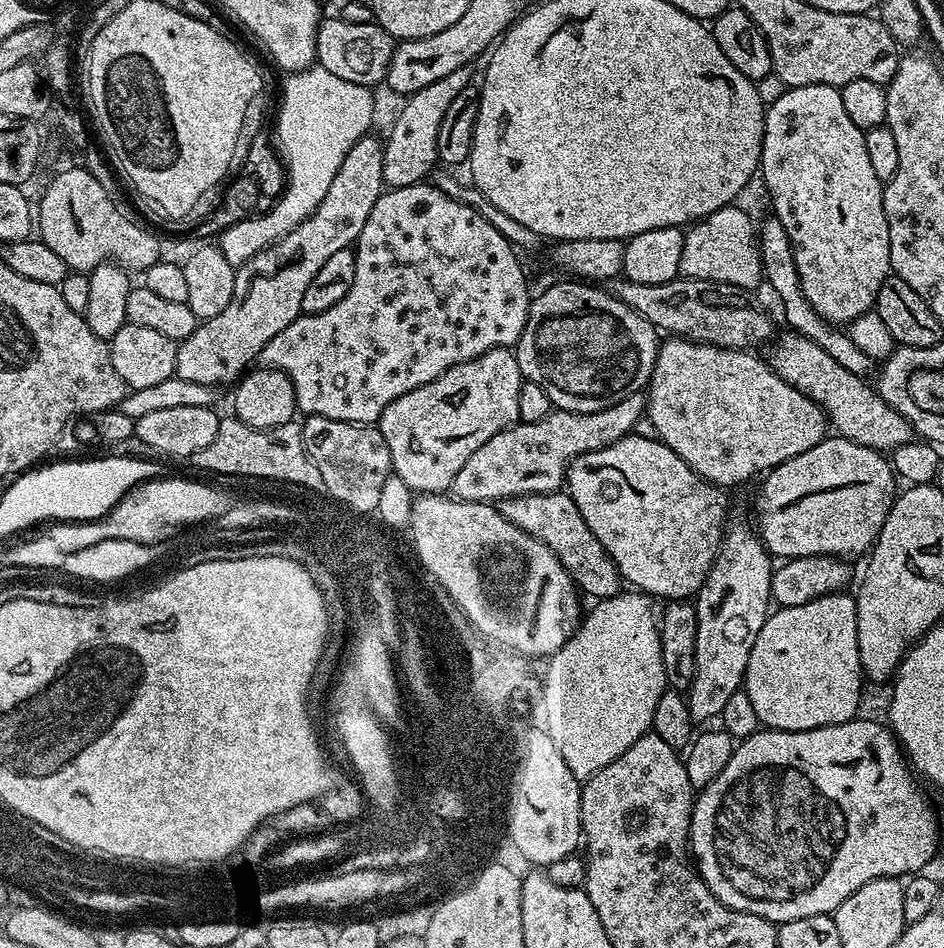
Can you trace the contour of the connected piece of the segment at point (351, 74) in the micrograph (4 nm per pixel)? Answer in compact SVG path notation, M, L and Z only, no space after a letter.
M324 18L320 21L316 47L319 67L330 70L330 74L338 74L338 78L346 78L346 82L358 82L358 86L375 89L376 84L383 85L388 79L394 37L375 22L355 24L346 22L343 18L335 19Z

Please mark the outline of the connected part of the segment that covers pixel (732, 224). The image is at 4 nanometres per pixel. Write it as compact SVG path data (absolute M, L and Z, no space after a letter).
M737 206L714 210L714 214L695 221L684 233L680 276L689 280L709 280L735 288L753 290L762 284L758 232L752 220Z

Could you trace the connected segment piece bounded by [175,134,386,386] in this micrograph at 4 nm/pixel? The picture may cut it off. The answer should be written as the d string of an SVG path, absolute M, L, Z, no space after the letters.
M366 134L358 138L354 146L350 146L346 158L342 158L342 166L338 166L338 174L334 174L334 182L330 182L330 190L326 190L326 198L322 198L312 215L307 216L294 230L275 240L270 247L263 248L236 268L234 298L230 298L230 306L226 306L226 310L222 310L222 314L217 314L214 318L199 321L194 334L179 341L175 376L186 378L186 382L202 382L213 386L228 383L231 385L253 367L266 342L270 342L274 334L282 334L282 330L286 330L290 322L301 316L302 297L306 295L306 286L310 286L314 274L318 274L318 269L326 263L330 254L334 254L334 250L352 248L355 245L356 239L362 234L362 226L366 226L366 218L370 218L370 210L374 210L374 202L378 202L378 198L386 190L382 178L384 145L381 137L372 135Z

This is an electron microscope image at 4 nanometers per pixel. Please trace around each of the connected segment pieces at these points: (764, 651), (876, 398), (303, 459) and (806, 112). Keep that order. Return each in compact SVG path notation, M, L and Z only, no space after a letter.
M847 591L831 592L802 606L777 607L769 615L762 630L758 630L754 650L750 650L750 662L746 662L742 691L750 694L754 714L758 714L765 729L805 732L853 719L860 708L860 680L862 669L858 650L856 598Z
M784 330L779 336L780 333L771 345L773 348L770 363L773 370L786 382L790 382L790 386L794 386L802 394L809 396L814 403L819 404L831 427L839 435L882 453L912 443L914 433L906 418L902 418L898 410L887 404L865 377L852 374L838 362L834 362L834 359L810 338L791 330Z
M234 414L221 419L218 434L206 450L198 450L190 457L191 463L205 468L205 473L217 472L229 478L235 476L253 476L256 480L285 480L288 484L297 484L300 488L323 489L322 474L310 458L304 445L304 429L299 423L283 424L277 428L255 428L246 426Z
M811 84L810 86L798 86L788 88L777 98L773 104L767 105L764 113L764 137L762 138L762 154L760 155L759 175L764 175L764 188L772 199L771 210L774 216L780 220L789 235L790 246L793 247L794 261L800 275L802 293L813 306L822 319L833 326L847 326L854 318L873 311L876 303L876 295L882 286L882 282L890 275L892 263L890 262L890 230L886 222L886 210L884 209L884 184L874 174L870 167L870 157L866 155L865 129L854 126L854 122L846 114L842 107L842 94L839 88L832 88L828 84Z

